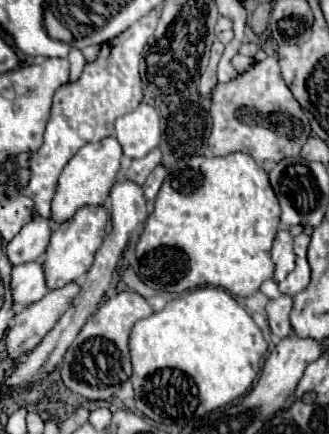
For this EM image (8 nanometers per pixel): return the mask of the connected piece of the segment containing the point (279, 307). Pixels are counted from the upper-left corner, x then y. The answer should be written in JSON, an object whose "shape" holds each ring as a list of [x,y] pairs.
{"shape":[[[280,295],[278,299],[272,299],[266,305],[270,331],[278,339],[286,339],[286,337],[292,335],[292,327],[290,327],[290,321],[288,321],[290,311],[292,311],[292,297],[288,297],[288,295]]]}

